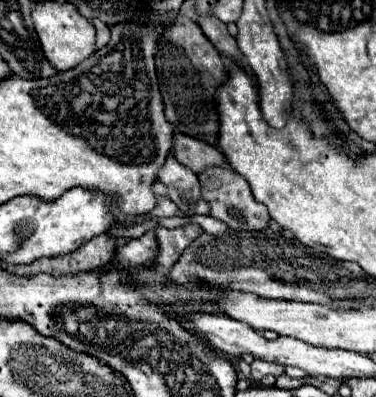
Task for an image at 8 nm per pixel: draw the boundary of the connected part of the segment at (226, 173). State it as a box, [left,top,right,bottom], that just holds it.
[199,165,269,231]

